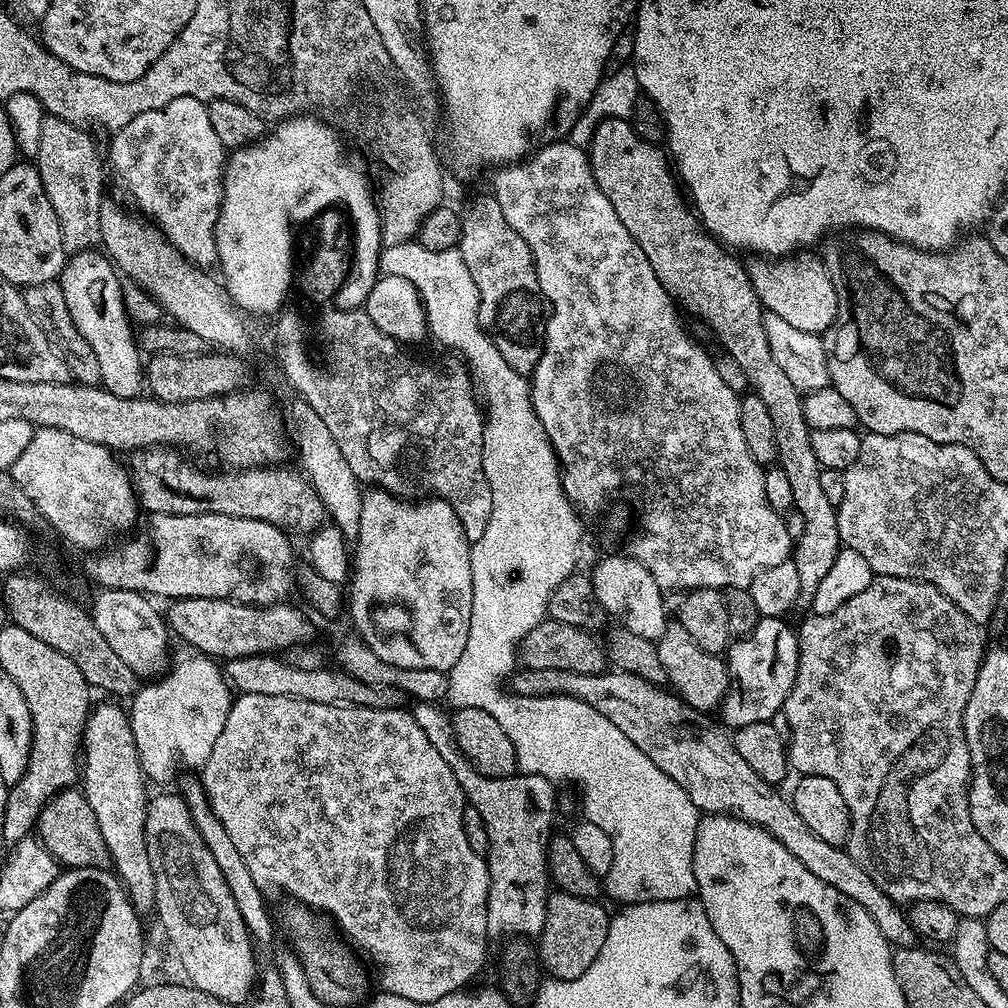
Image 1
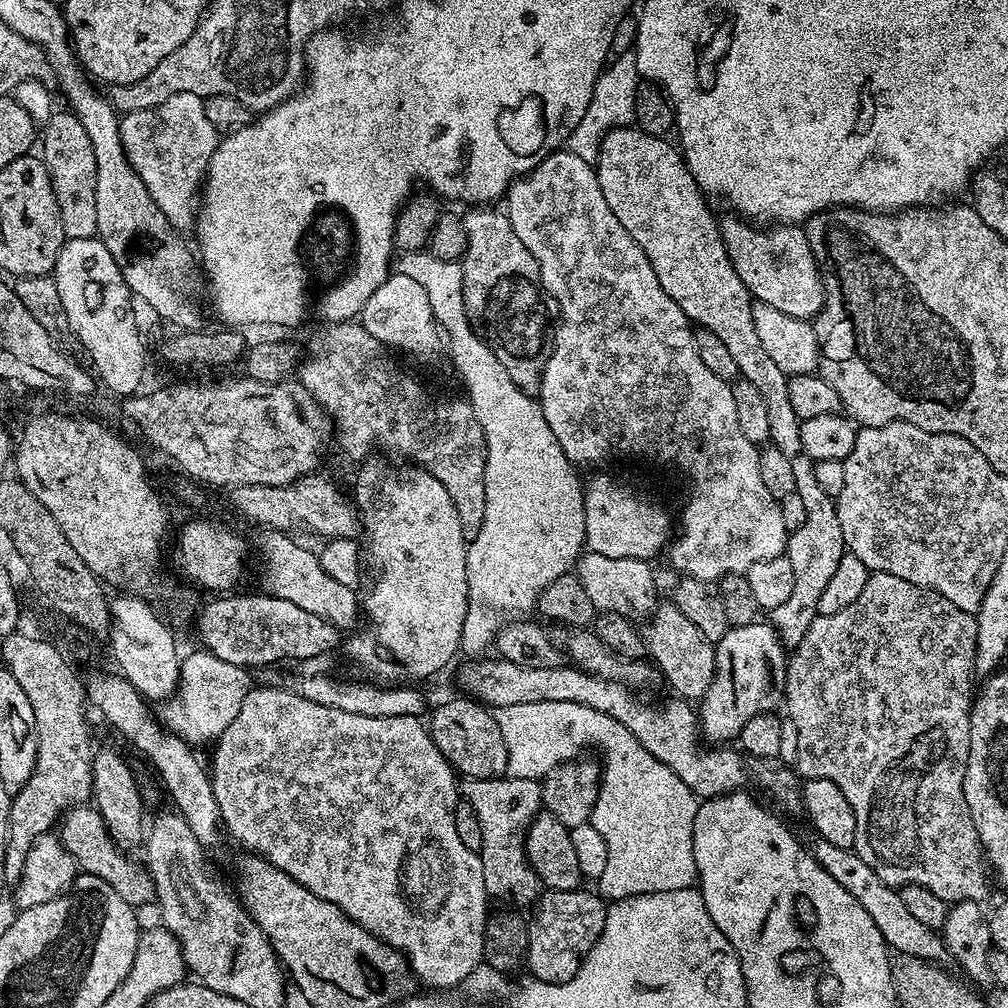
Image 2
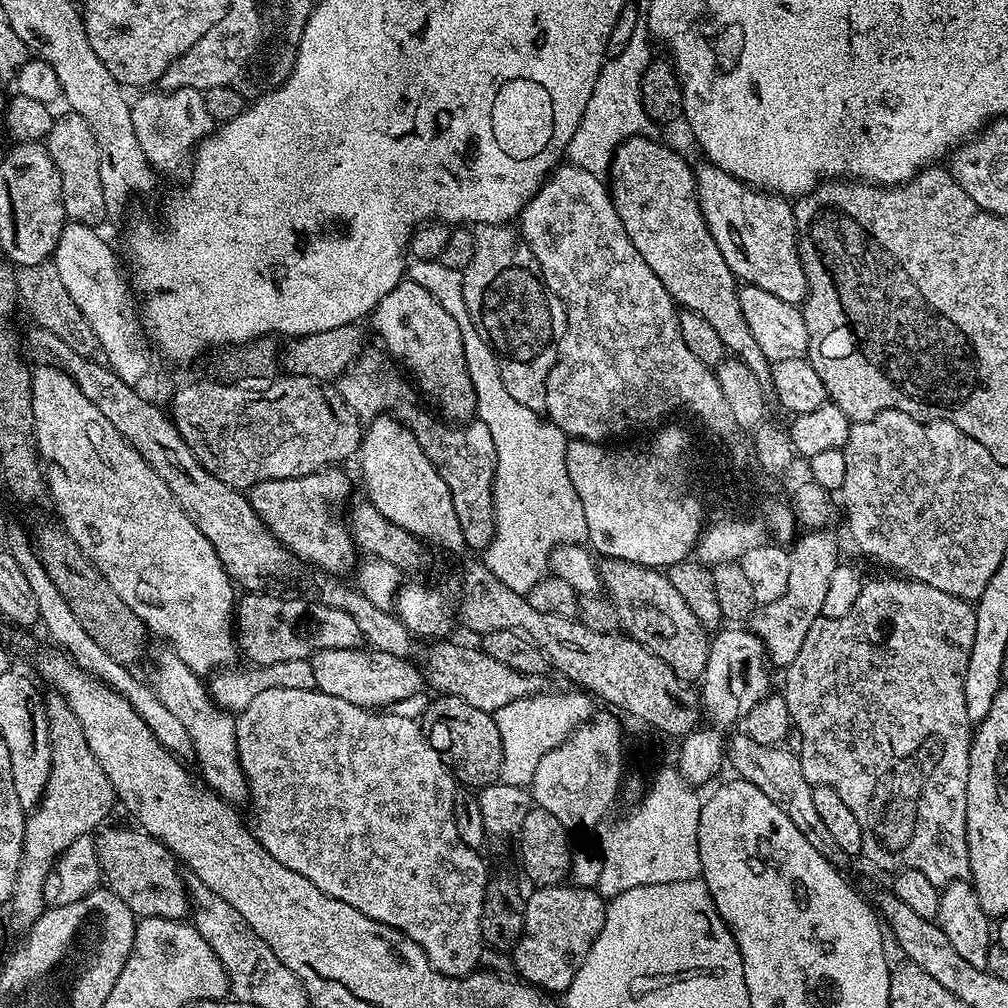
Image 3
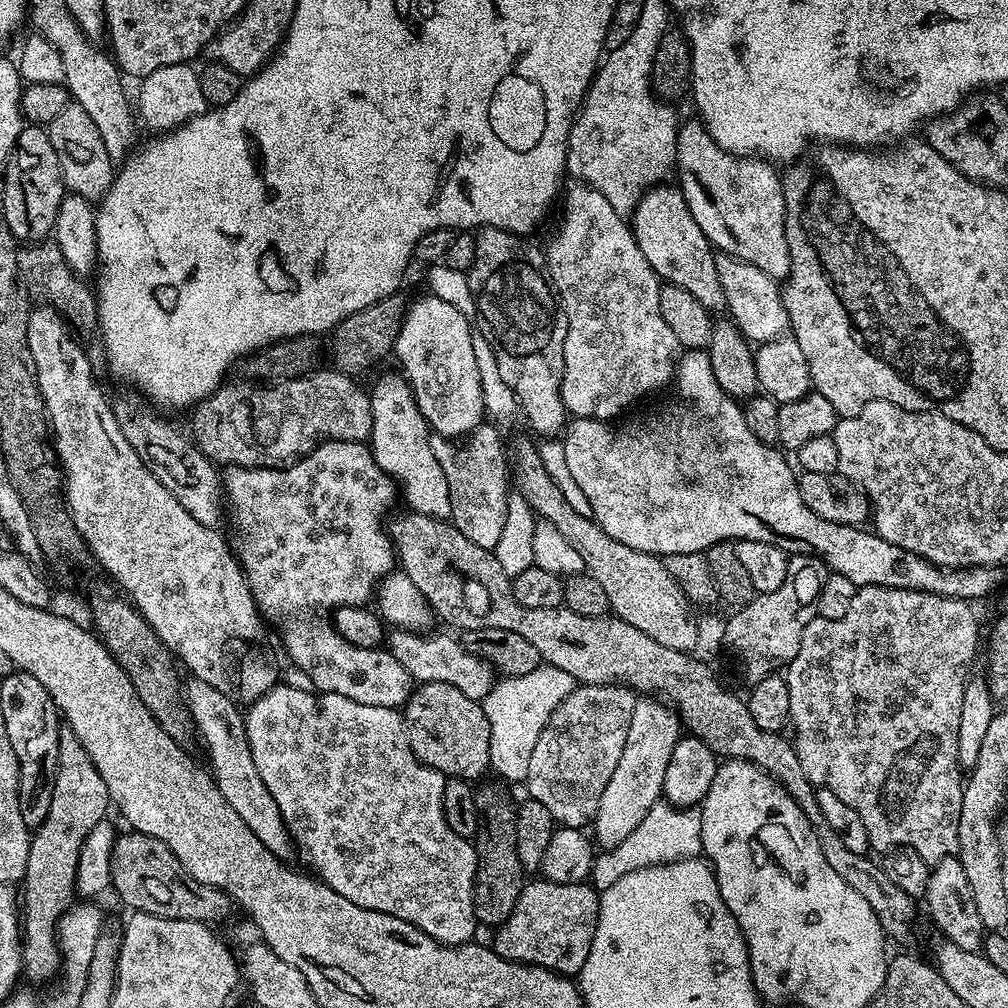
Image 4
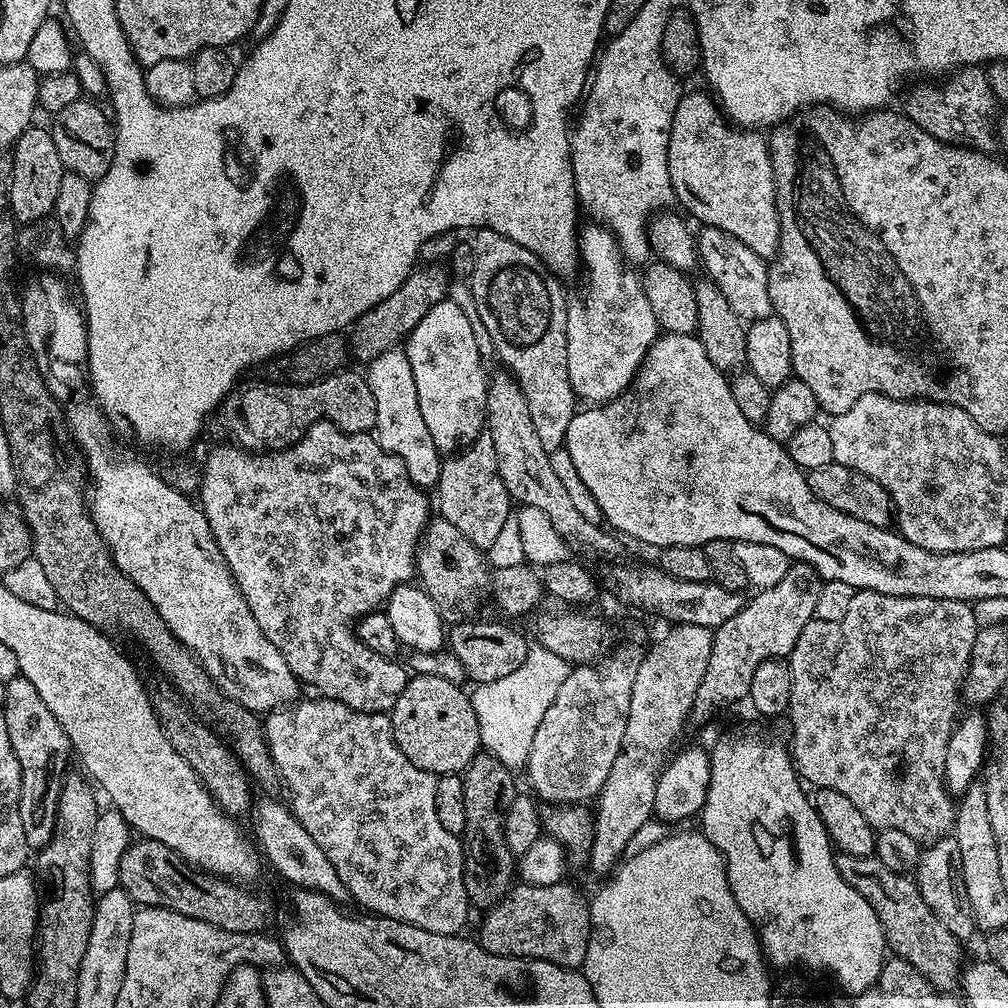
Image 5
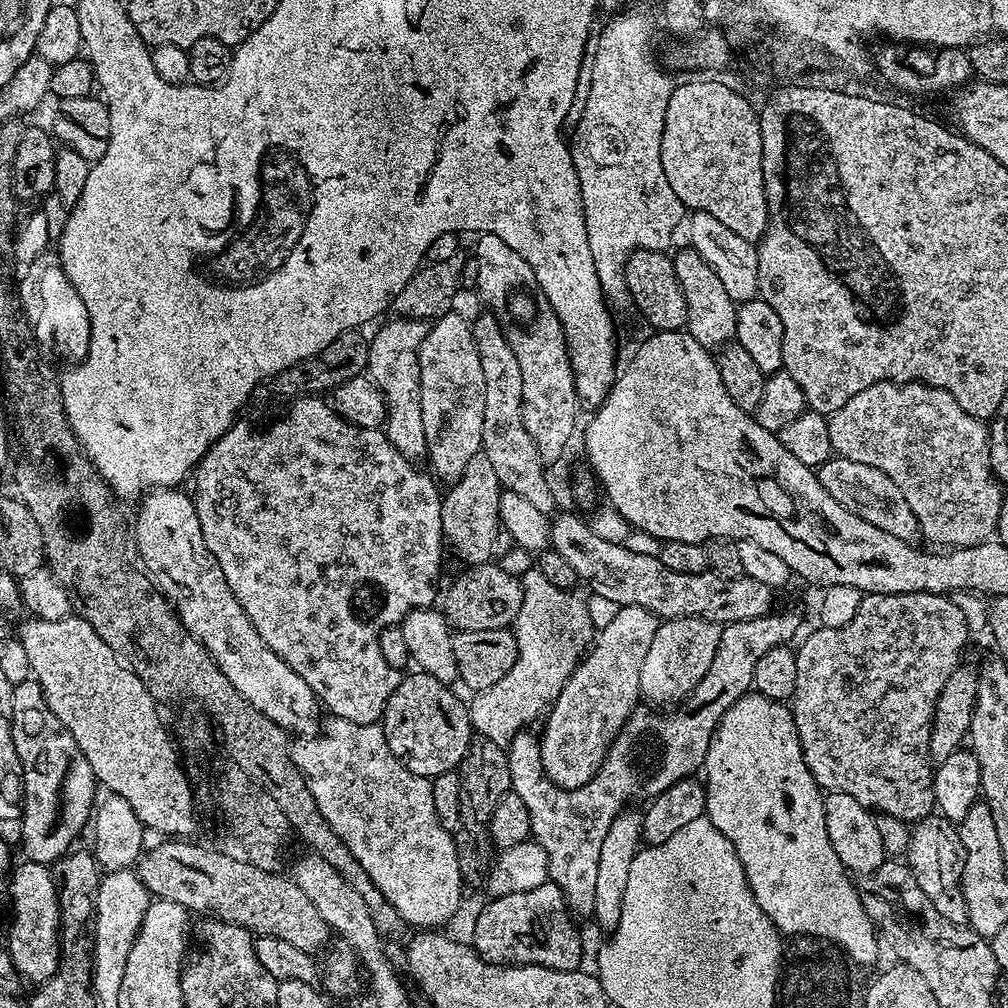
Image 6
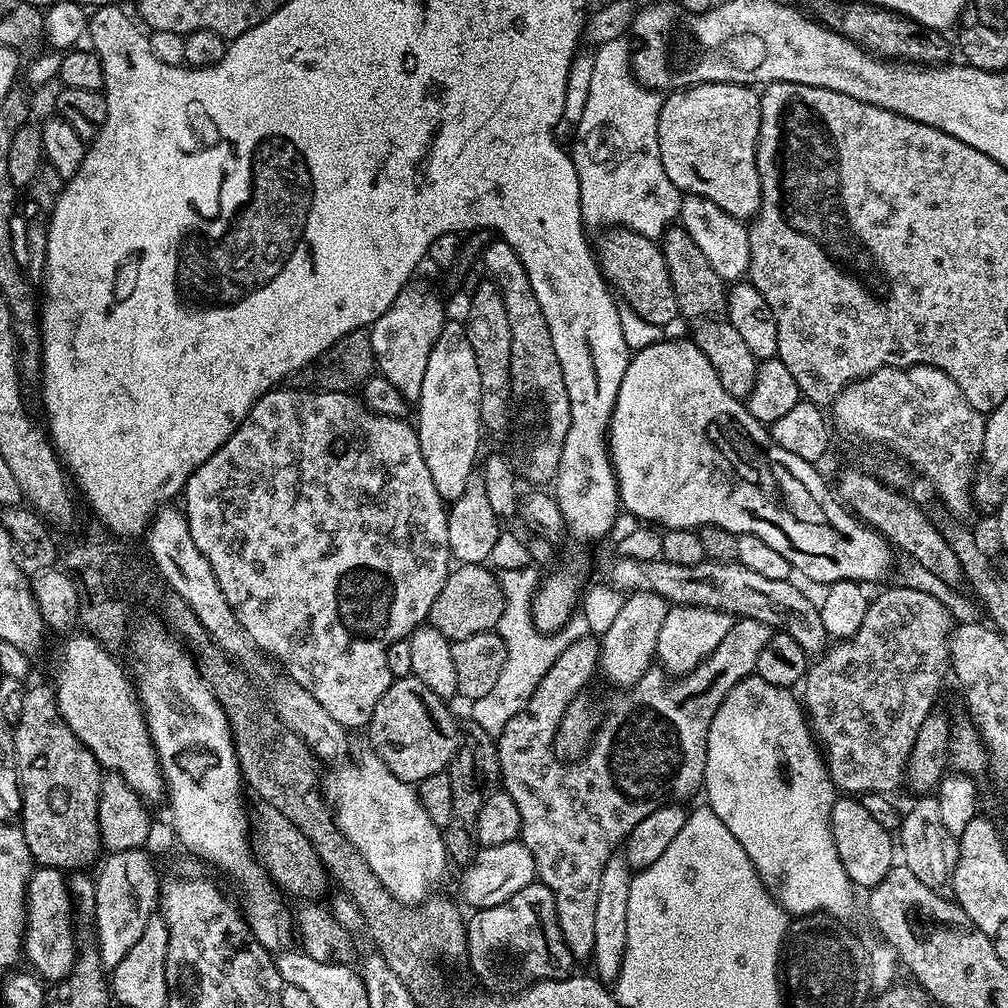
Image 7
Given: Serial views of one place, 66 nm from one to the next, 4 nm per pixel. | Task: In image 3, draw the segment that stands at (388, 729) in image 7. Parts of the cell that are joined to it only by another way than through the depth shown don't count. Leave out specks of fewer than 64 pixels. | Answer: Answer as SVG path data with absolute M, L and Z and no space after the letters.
M441 695L436 699L440 700L428 708L428 716L432 719L426 724L430 746L438 750L445 766L461 785L479 790L485 784L497 783L502 770L502 738L498 734L495 715L478 710L478 706L470 706L470 702L462 702L462 698Z

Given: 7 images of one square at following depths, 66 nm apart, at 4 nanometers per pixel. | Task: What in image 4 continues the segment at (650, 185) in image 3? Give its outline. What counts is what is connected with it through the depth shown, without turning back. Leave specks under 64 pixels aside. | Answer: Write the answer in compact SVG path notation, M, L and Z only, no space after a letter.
M668 186L648 189L630 214L630 227L638 242L638 250L642 250L646 262L650 262L661 281L685 288L709 312L723 313L726 294L722 290L722 282L718 282L717 253L706 234L702 234L698 222L694 222L694 214L690 214L690 206L686 206L686 198L679 187L664 187Z

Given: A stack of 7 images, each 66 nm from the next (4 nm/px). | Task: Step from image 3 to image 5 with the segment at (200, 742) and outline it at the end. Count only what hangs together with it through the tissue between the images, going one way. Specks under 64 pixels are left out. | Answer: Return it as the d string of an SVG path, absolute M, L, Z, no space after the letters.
M268 796L262 797L261 800L259 797L250 813L250 819L256 826L255 843L267 867L269 864L282 879L297 884L295 886L297 889L323 893L336 902L342 901L340 900L342 898L345 899L344 884L338 878L326 854L322 854L322 846L318 846L318 842L314 842L310 834L306 834L306 830L296 821L285 803L279 804Z

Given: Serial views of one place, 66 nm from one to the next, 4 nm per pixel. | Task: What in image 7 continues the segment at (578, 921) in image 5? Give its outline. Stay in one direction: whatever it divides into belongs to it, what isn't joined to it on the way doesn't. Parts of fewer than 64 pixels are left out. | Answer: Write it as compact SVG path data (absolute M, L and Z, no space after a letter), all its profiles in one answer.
M534 882L518 894L506 898L498 906L481 908L471 913L467 921L468 929L468 955L466 964L472 967L472 972L496 994L515 994L537 980L565 980L573 975L574 961L572 951L566 946L566 938L562 934L562 926L558 922L556 899L548 887L542 883Z

